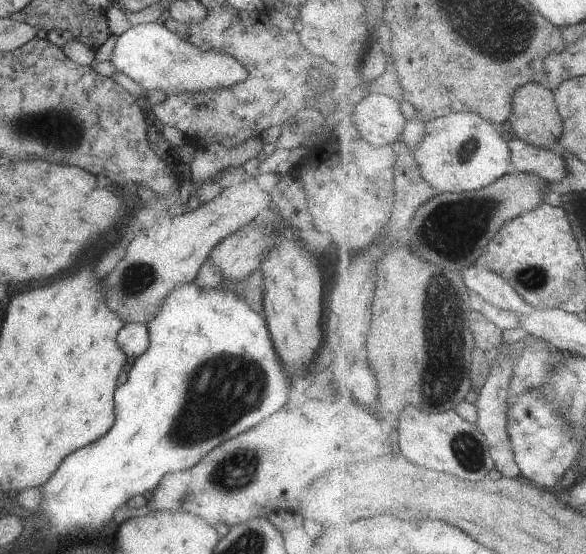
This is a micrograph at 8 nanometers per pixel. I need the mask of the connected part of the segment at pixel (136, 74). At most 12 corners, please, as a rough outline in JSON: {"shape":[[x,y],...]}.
{"shape":[[161,21],[117,37],[110,62],[143,91],[219,90],[247,76]]}

